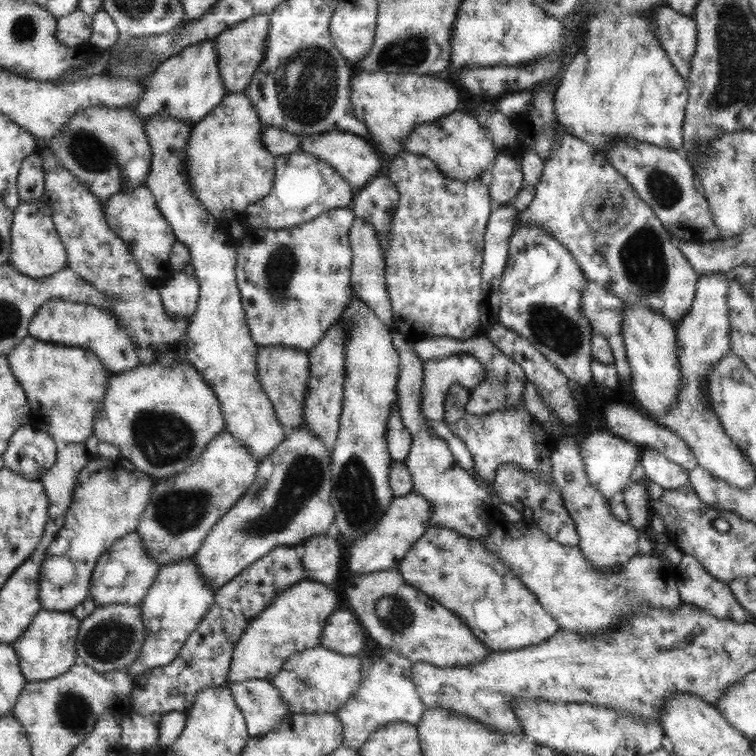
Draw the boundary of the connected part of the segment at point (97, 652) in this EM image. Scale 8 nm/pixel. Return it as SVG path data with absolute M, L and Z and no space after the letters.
M98 605L90 616L80 621L75 643L76 660L97 672L126 670L138 658L145 640L145 624L138 605Z

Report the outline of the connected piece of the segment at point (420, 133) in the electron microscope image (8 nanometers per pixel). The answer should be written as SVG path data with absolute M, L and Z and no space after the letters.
M457 110L431 123L414 126L403 144L403 150L425 156L443 175L458 182L484 180L499 153L486 128L478 123L476 117Z

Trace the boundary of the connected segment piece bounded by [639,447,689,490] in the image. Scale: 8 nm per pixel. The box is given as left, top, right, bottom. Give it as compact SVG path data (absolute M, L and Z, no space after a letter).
M642 447L642 449L639 462L643 466L646 478L666 490L677 489L689 482L689 471L682 465L668 460L653 448Z

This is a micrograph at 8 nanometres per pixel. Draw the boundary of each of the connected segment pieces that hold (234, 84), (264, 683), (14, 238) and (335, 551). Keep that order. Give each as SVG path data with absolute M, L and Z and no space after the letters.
M257 14L229 26L213 39L217 48L220 76L227 92L242 93L250 84L254 71L264 58L269 28L269 15Z
M245 680L229 683L232 699L242 712L250 737L262 737L292 713L282 702L272 680Z
M39 200L20 201L13 211L11 224L11 253L6 264L30 278L44 278L67 266L64 244L55 230L51 208Z
M326 534L311 537L302 546L305 578L324 586L334 586L340 580L340 567L344 564L338 541Z

